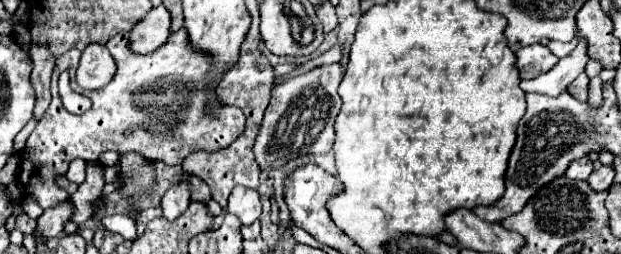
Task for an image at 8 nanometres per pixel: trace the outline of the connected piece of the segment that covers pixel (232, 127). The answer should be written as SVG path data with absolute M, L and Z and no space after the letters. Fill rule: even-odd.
M180 28L174 38L152 54L134 54L130 50L130 34L116 34L106 46L118 64L118 72L110 84L98 90L82 90L76 84L78 50L68 50L56 58L54 72L66 70L70 74L72 90L86 94L92 100L92 108L84 114L70 114L64 110L56 88L58 78L52 76L52 102L20 154L22 166L18 174L22 192L28 192L26 198L34 196L44 210L68 198L68 194L54 184L54 176L66 174L74 158L92 162L98 160L104 150L136 150L154 162L164 160L166 164L180 164L186 154L194 150L220 150L228 146L244 130L246 118L238 108L222 106L218 114L208 114L208 110L214 110L210 86L206 86L206 82L210 82L210 58L206 58L206 54L194 54L194 50L186 46L186 30ZM140 122L152 122L158 130L174 130L174 138L166 138L166 134L150 134L150 130L138 130ZM130 126L134 126L134 132L124 138L122 132L130 130Z

